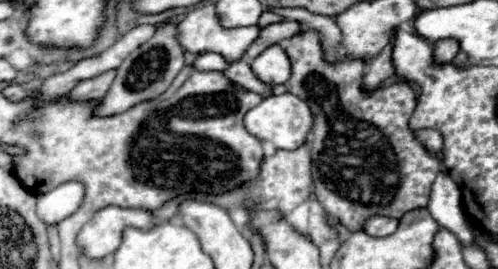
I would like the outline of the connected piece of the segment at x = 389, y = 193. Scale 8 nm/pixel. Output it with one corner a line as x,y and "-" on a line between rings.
306,29
296,33
286,43
286,55
292,65
292,75
288,79
288,91
308,103
314,125
312,125
312,165
314,165
314,185
316,197
328,217
344,225
348,231
360,231
364,223
374,215
400,219
404,213
426,207
430,199
430,189
440,173
442,163
428,155
426,149
414,139
414,131
408,127
408,119
416,107
416,95
406,81
394,83
390,87
380,87
374,93
362,91
362,71
364,61
352,59
346,63
326,63
320,49
318,33

